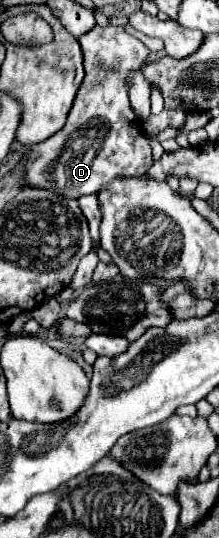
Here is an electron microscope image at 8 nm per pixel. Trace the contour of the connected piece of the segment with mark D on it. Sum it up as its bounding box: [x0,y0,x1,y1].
[20,24,152,198]

